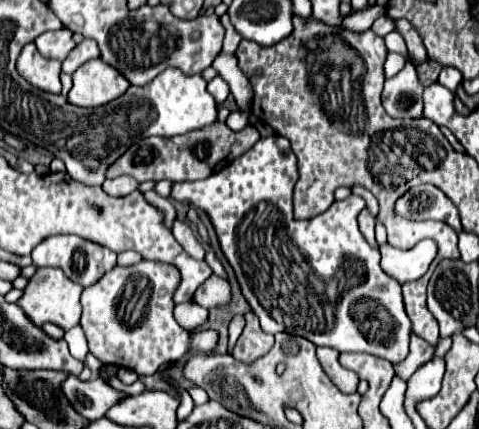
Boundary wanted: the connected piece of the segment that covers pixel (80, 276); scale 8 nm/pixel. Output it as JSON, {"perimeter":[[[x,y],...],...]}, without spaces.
{"perimeter":[[[48,236],[42,244],[38,244],[32,250],[32,262],[34,266],[50,266],[50,268],[62,268],[62,272],[80,286],[92,286],[96,284],[106,272],[110,272],[116,266],[116,254],[106,250],[104,246],[98,246],[94,242],[88,242],[78,236],[60,236],[62,240],[56,242],[56,236]]]}

